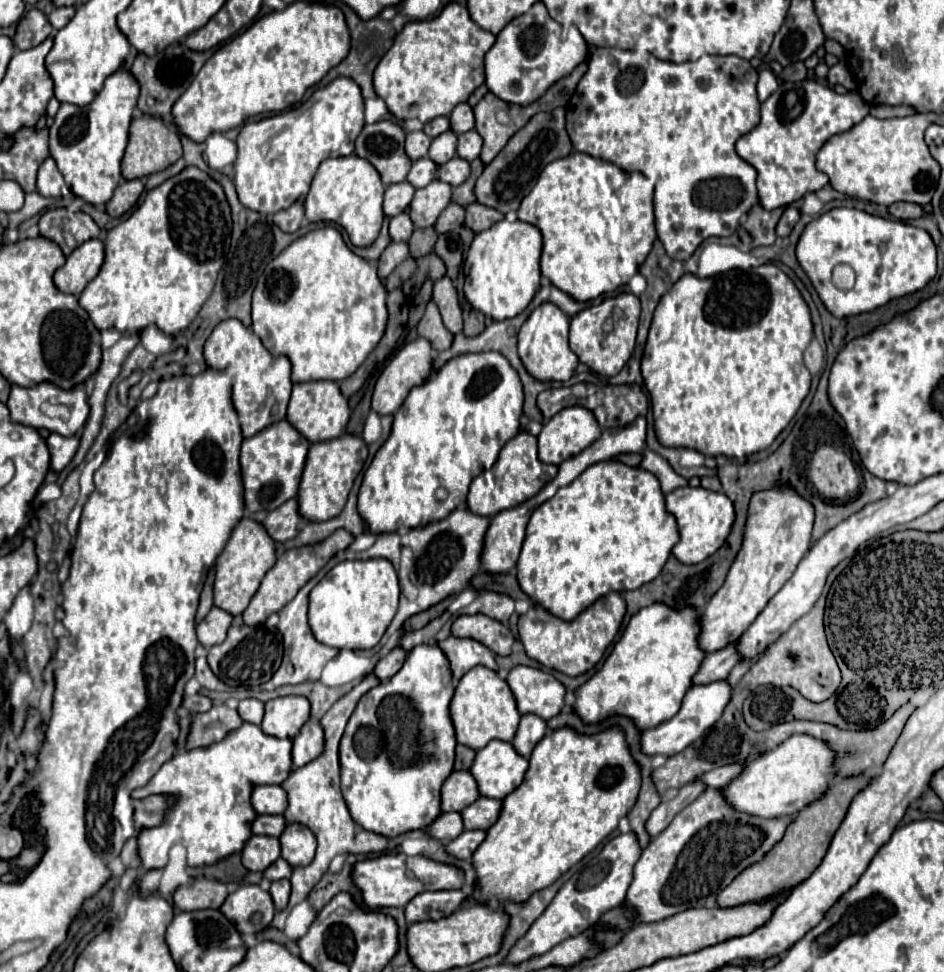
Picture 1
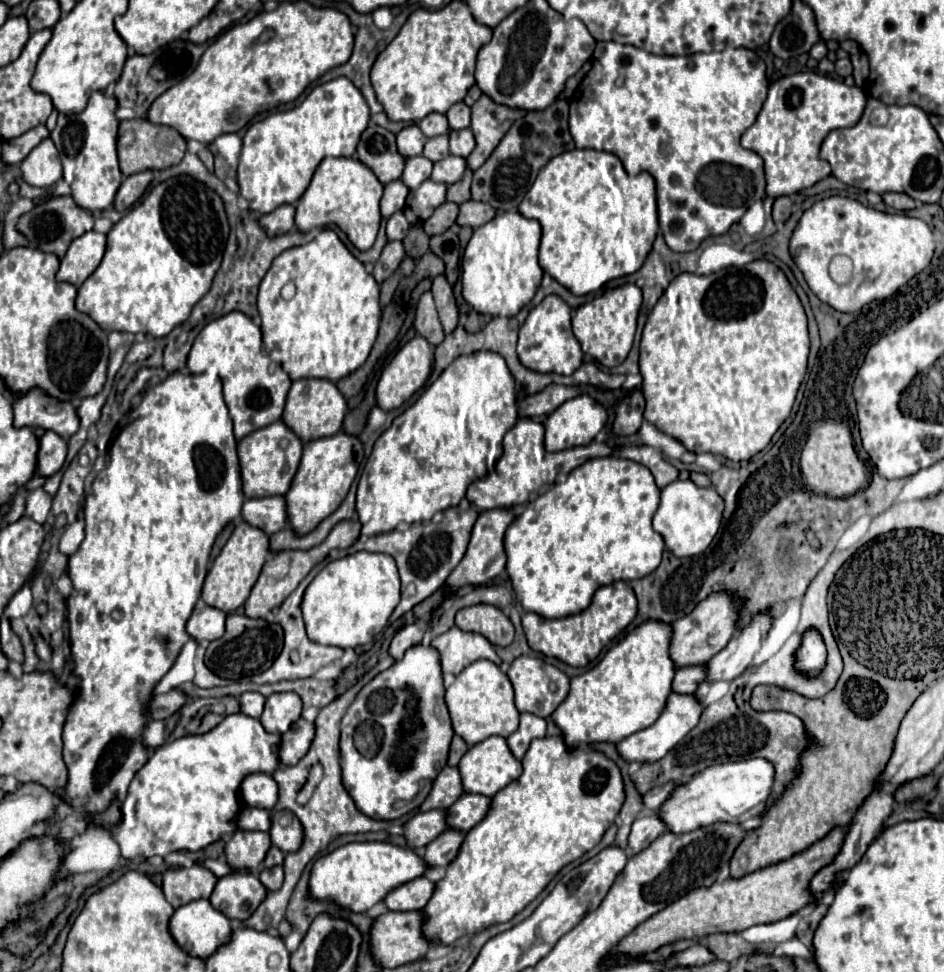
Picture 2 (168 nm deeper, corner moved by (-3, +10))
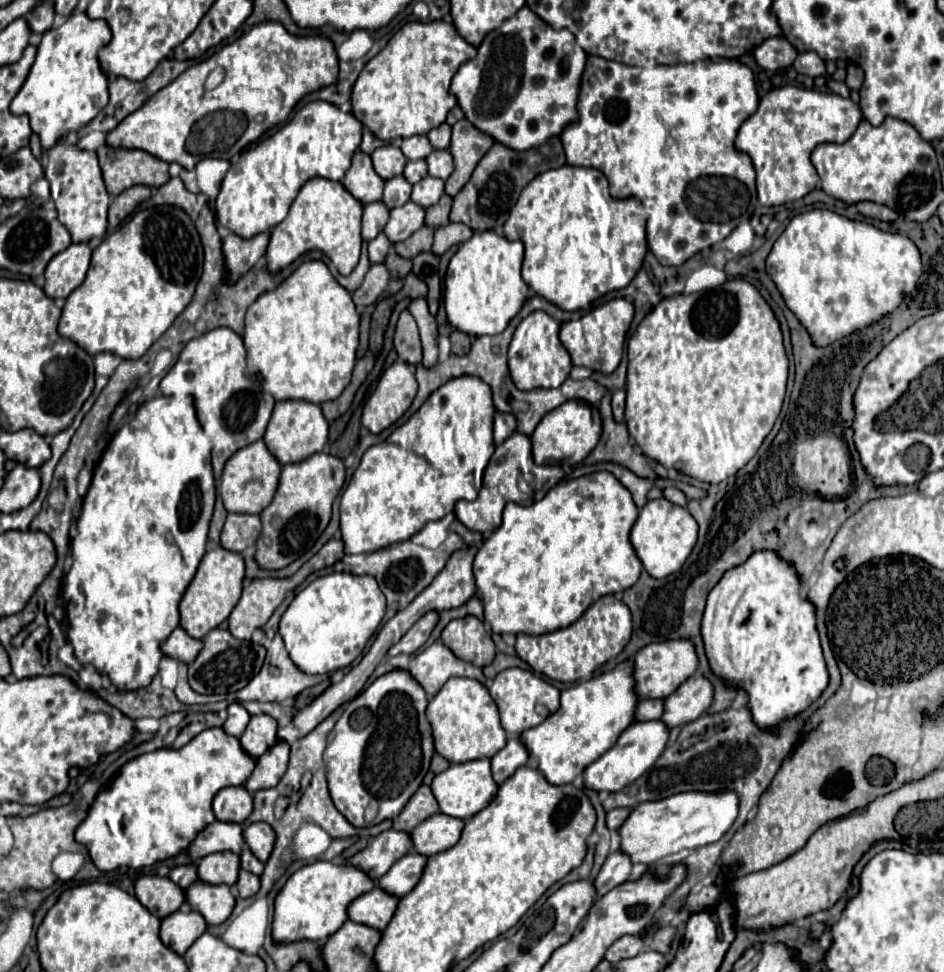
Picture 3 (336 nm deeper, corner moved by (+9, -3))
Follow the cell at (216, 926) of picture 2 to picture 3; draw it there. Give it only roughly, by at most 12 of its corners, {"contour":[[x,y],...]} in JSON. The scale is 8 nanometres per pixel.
{"contour":[[196,911],[162,919],[160,939],[184,955],[206,931]]}

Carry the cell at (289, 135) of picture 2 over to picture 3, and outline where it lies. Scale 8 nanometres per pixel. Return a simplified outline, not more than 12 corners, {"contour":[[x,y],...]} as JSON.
{"contour":[[304,105],[230,166],[216,219],[276,227],[314,177],[342,181],[362,123]]}

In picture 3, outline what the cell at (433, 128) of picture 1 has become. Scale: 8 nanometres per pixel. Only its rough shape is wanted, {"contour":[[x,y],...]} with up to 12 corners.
{"contour":[[426,135],[402,141],[400,151],[408,161],[426,159],[432,145]]}

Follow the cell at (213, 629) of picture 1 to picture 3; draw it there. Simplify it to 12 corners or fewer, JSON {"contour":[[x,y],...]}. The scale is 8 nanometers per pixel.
{"contour":[[182,627],[160,645],[166,657],[190,665],[202,641],[192,639]]}

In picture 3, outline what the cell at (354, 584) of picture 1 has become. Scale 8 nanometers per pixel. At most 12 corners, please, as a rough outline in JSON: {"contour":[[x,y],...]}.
{"contour":[[372,575],[312,581],[280,619],[308,675],[348,667],[386,599]]}

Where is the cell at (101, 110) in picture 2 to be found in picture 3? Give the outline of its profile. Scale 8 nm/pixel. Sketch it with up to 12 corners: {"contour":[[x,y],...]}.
{"contour":[[60,141],[46,177],[72,243],[102,239],[110,195],[96,153]]}

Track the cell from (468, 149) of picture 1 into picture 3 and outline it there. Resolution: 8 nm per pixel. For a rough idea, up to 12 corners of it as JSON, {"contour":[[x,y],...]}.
{"contour":[[436,149],[426,157],[428,175],[448,179],[454,171],[450,151]]}

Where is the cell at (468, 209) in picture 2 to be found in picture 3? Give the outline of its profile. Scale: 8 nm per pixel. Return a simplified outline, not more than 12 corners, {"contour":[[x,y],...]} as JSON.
{"contour":[[448,223],[434,233],[438,257],[472,237],[464,223]]}

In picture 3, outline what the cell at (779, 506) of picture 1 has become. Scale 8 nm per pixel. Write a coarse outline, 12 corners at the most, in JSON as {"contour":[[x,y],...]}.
{"contour":[[664,641],[632,659],[640,701],[664,699],[698,667],[690,641]]}

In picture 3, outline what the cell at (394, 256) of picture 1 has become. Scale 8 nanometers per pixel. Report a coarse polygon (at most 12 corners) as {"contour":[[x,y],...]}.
{"contour":[[372,265],[352,293],[362,311],[374,305],[390,281],[386,265]]}

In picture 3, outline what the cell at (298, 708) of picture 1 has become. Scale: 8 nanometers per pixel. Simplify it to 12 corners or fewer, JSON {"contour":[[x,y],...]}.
{"contour":[[254,715],[240,737],[250,757],[260,757],[276,739],[276,721]]}

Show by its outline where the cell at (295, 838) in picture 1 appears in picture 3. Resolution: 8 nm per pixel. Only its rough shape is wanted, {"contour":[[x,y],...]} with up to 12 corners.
{"contour":[[250,823],[242,833],[250,851],[264,863],[276,841],[268,823]]}

